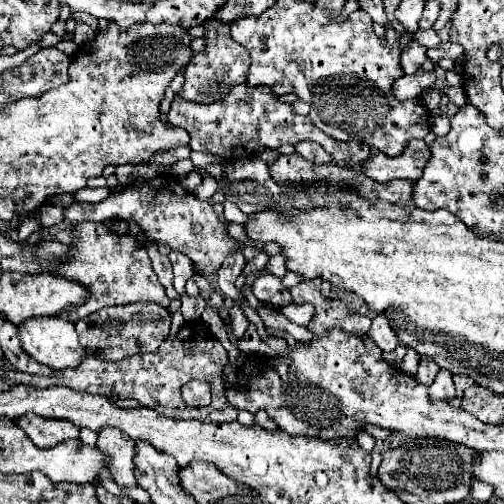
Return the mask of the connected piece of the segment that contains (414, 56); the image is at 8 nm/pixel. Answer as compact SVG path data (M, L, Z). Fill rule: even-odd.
M416 40L406 44L406 48L402 50L402 56L400 56L400 64L404 68L404 74L418 72L422 68L424 60L426 60L426 48L424 46L420 46Z

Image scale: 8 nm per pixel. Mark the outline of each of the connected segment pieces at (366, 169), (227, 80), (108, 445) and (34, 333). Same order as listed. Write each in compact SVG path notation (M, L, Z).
M412 140L404 154L390 158L382 152L374 154L362 166L362 174L376 182L390 182L396 179L417 181L423 174L426 162L430 158L430 150L424 140Z
M208 20L204 24L204 50L194 54L190 64L184 68L184 86L180 96L188 102L196 104L212 104L222 100L226 92L234 84L242 84L246 80L246 72L250 68L250 58L246 54L246 48L242 48L238 42L232 40L230 28L222 20Z
M102 428L98 432L96 446L106 454L112 456L110 472L120 486L136 486L134 476L134 440L130 440L118 428Z
M50 318L26 320L18 326L22 348L40 364L58 368L76 368L86 356L72 322L48 322Z

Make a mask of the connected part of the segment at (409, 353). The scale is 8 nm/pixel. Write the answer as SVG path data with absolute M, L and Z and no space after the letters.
M406 348L406 356L402 358L402 364L400 364L402 372L406 372L408 376L414 376L414 372L418 370L418 360L420 356L414 352L414 348Z

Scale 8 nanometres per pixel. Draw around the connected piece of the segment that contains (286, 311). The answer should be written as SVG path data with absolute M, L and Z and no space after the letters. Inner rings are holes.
M294 304L294 306L282 308L282 314L300 326L306 326L312 320L312 312L314 312L312 304L300 304L300 306Z

